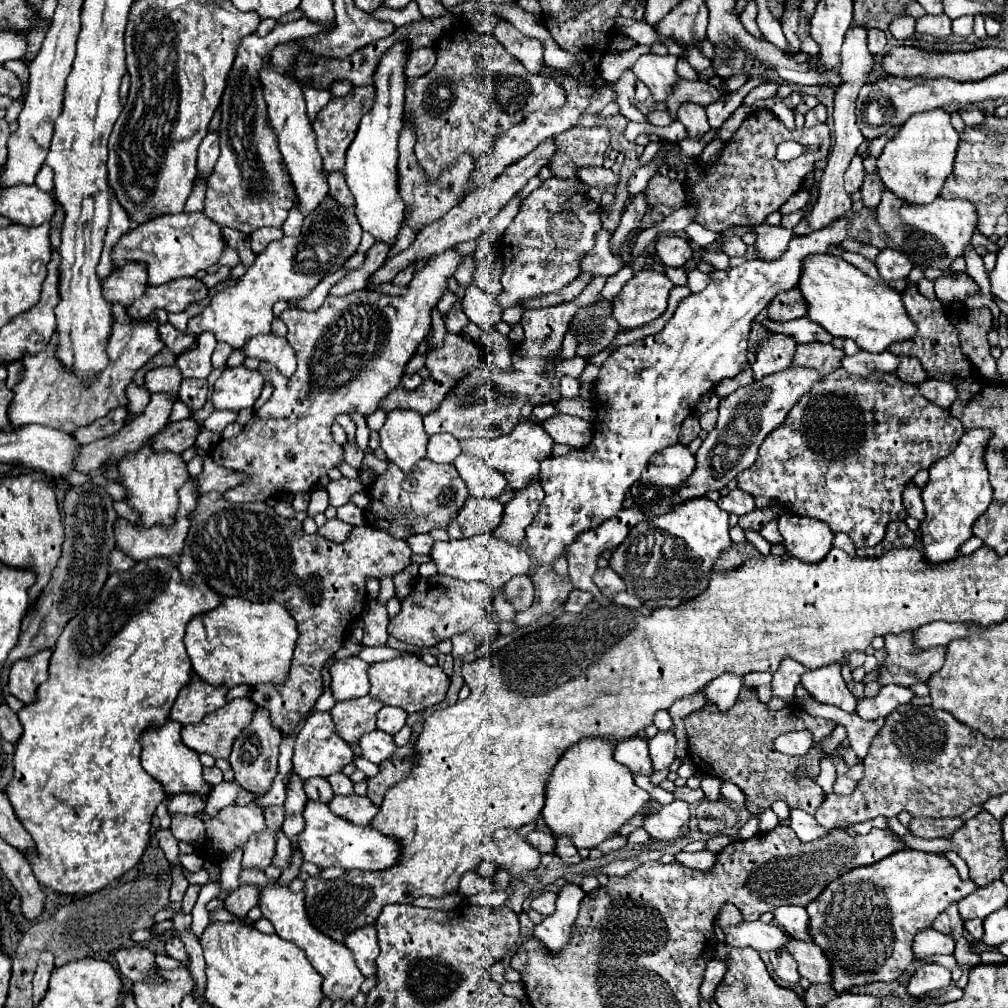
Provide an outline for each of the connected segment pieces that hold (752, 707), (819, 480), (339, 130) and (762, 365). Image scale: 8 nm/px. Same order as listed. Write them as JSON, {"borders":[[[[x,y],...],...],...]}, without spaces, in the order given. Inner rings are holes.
{"borders":[[[[744,688],[730,710],[720,712],[714,704],[706,704],[702,710],[686,716],[684,726],[690,738],[688,748],[696,770],[704,776],[714,776],[740,786],[748,800],[746,806],[752,812],[764,812],[776,800],[784,800],[790,808],[802,808],[808,814],[814,814],[822,804],[824,790],[814,780],[820,774],[818,750],[814,748],[814,754],[810,750],[804,756],[786,756],[776,752],[774,740],[786,732],[810,730],[814,742],[820,742],[832,734],[836,726],[832,720],[810,716],[804,708],[792,704],[772,712],[758,700],[752,688]],[[800,768],[808,772],[808,778],[796,774]]],[[[838,368],[836,372],[830,374],[830,394],[826,396],[826,404],[824,404],[824,396],[822,396],[820,404],[816,404],[816,400],[814,400],[814,408],[810,408],[810,412],[804,412],[804,416],[810,414],[810,420],[808,420],[810,424],[804,424],[806,420],[802,420],[798,416],[794,420],[790,420],[790,416],[788,416],[776,430],[772,430],[766,436],[766,440],[762,442],[762,446],[758,450],[756,462],[748,470],[740,472],[740,476],[736,476],[736,478],[738,478],[738,488],[742,492],[748,492],[754,498],[756,508],[766,508],[772,500],[780,500],[780,502],[792,506],[794,512],[800,514],[800,516],[810,516],[810,518],[818,518],[818,520],[828,522],[830,528],[832,528],[832,532],[836,532],[836,534],[838,532],[848,534],[854,540],[856,548],[862,548],[862,546],[876,546],[884,538],[884,530],[886,530],[888,522],[892,522],[892,520],[904,520],[908,516],[906,510],[904,510],[904,506],[902,506],[902,490],[904,490],[904,486],[914,478],[914,474],[918,470],[930,468],[936,460],[948,456],[956,448],[956,444],[962,438],[962,422],[958,418],[954,418],[946,408],[942,408],[942,406],[932,404],[930,400],[926,400],[918,392],[916,386],[902,382],[902,388],[900,388],[900,380],[898,380],[896,374],[880,374],[880,378],[878,376],[876,378],[872,378],[872,376],[870,378],[862,378],[862,376],[852,376],[852,374],[844,374],[844,372],[846,372],[844,368]]],[[[360,86],[360,88],[352,88],[350,94],[340,96],[340,98],[332,98],[328,106],[324,106],[316,120],[314,120],[314,132],[316,132],[316,140],[318,144],[322,144],[322,160],[324,160],[324,174],[330,172],[338,172],[344,170],[346,164],[346,150],[352,144],[354,136],[356,136],[356,128],[364,116],[364,112],[368,112],[368,108],[372,108],[372,96],[374,96],[374,86]]],[[[766,332],[756,344],[756,362],[752,364],[754,380],[760,380],[760,376],[768,376],[772,372],[788,368],[792,364],[796,346],[798,342],[794,340],[794,336]]]]}

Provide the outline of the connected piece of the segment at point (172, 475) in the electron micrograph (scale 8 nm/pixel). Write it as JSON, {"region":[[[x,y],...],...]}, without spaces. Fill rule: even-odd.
{"region":[[[150,442],[144,444],[144,448],[136,456],[126,456],[118,464],[120,472],[120,484],[126,488],[126,504],[136,510],[138,514],[138,524],[136,528],[172,528],[176,524],[176,512],[178,512],[178,490],[182,484],[190,478],[186,472],[186,464],[180,456],[176,454],[156,454],[150,448]]]}

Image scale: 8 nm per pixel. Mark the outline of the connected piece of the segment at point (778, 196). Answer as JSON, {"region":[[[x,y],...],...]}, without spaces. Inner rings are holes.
{"region":[[[770,110],[752,112],[742,126],[734,132],[734,136],[726,142],[718,162],[704,172],[698,170],[698,162],[694,158],[680,158],[678,148],[674,148],[666,162],[672,170],[680,170],[688,164],[688,180],[686,180],[686,204],[694,204],[698,208],[696,222],[706,226],[712,232],[722,232],[730,226],[758,226],[766,220],[768,214],[776,212],[794,192],[802,188],[802,182],[808,172],[814,170],[814,162],[826,158],[830,150],[830,130],[826,124],[814,128],[794,128],[788,130],[778,116]],[[774,122],[774,124],[766,124]],[[784,140],[800,142],[802,146],[818,146],[814,152],[806,152],[796,160],[778,162],[776,146]]]}

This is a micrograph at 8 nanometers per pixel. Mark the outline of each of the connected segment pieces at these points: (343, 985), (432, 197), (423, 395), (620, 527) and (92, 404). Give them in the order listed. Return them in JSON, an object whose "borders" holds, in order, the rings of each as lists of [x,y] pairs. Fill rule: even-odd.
{"borders":[[[[242,870],[242,884],[256,884],[256,886],[264,886],[262,896],[260,896],[260,910],[262,914],[274,924],[276,934],[288,942],[294,942],[296,946],[300,946],[306,952],[306,958],[310,960],[312,966],[318,966],[318,972],[324,976],[322,982],[322,994],[324,1000],[332,1000],[332,1002],[346,1002],[350,1004],[358,994],[360,994],[360,986],[364,982],[362,972],[358,970],[352,952],[344,946],[344,944],[336,944],[336,940],[328,940],[328,936],[324,936],[322,932],[318,932],[316,928],[312,928],[306,912],[304,912],[304,892],[290,892],[288,888],[282,888],[278,882],[268,880],[264,872],[260,870]]],[[[404,122],[404,128],[402,128],[402,134],[400,134],[400,140],[398,140],[398,152],[400,152],[400,158],[398,158],[398,172],[400,172],[400,196],[406,204],[406,210],[404,210],[404,220],[406,224],[418,234],[418,230],[422,230],[424,226],[440,220],[450,208],[454,208],[462,198],[464,194],[470,192],[470,176],[472,176],[472,170],[474,170],[474,160],[470,154],[462,154],[456,164],[452,168],[446,168],[442,174],[440,174],[440,180],[436,184],[424,184],[424,172],[420,172],[420,168],[416,168],[416,156],[412,156],[412,148],[414,148],[414,132],[410,128],[410,124]]],[[[446,332],[444,344],[440,348],[434,348],[426,354],[426,366],[430,370],[430,378],[426,378],[420,388],[408,392],[404,388],[396,388],[388,394],[388,398],[384,400],[384,404],[380,406],[382,410],[396,410],[396,408],[404,408],[404,410],[416,410],[420,416],[426,416],[430,412],[434,412],[442,400],[452,392],[452,388],[458,386],[458,382],[462,378],[466,378],[470,372],[474,372],[476,368],[482,368],[484,362],[490,362],[490,356],[486,352],[486,348],[480,342],[472,342],[466,340],[462,334],[454,334],[454,332]]],[[[626,508],[620,510],[612,520],[608,520],[608,524],[602,524],[600,528],[596,528],[596,532],[584,532],[584,536],[580,536],[580,540],[576,540],[576,544],[572,546],[572,556],[568,558],[568,574],[570,574],[570,582],[576,590],[586,590],[592,592],[595,600],[597,600],[602,607],[608,607],[611,602],[602,596],[602,592],[596,588],[596,584],[592,582],[592,576],[596,572],[596,560],[604,550],[610,550],[620,545],[624,538],[628,536],[630,528],[634,528],[638,522],[644,520],[644,514],[638,508]]],[[[118,320],[112,322],[112,332],[108,336],[108,358],[110,364],[96,376],[92,382],[78,380],[78,376],[70,374],[68,368],[58,360],[56,356],[56,332],[52,334],[50,342],[46,344],[44,350],[38,354],[26,354],[22,358],[22,364],[26,368],[26,374],[22,382],[14,386],[14,400],[10,408],[10,420],[18,428],[20,424],[44,424],[50,428],[74,432],[80,426],[92,424],[96,418],[106,416],[112,408],[126,406],[126,386],[130,384],[134,372],[142,368],[152,356],[156,356],[162,348],[164,342],[160,340],[158,334],[158,320],[130,320],[130,324],[120,324]]]]}

